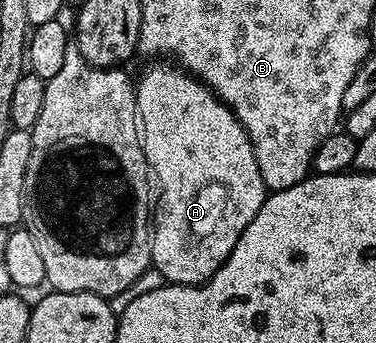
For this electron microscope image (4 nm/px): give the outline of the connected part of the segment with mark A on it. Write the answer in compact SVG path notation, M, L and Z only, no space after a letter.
M153 64L150 66L153 67L141 79L139 77L136 79L135 89L137 91L137 116L143 127L141 144L145 148L145 159L149 161L150 171L155 175L156 185L157 182L161 185L161 207L158 210L156 207L155 221L151 226L153 236L152 265L159 272L163 272L166 283L178 286L195 286L198 282L206 282L231 256L239 236L243 236L247 224L251 224L251 220L255 220L259 208L265 203L267 197L265 181L259 172L259 164L255 160L255 148L251 144L248 132L245 131L238 118L217 99L217 95L205 83L182 69L180 65Z

